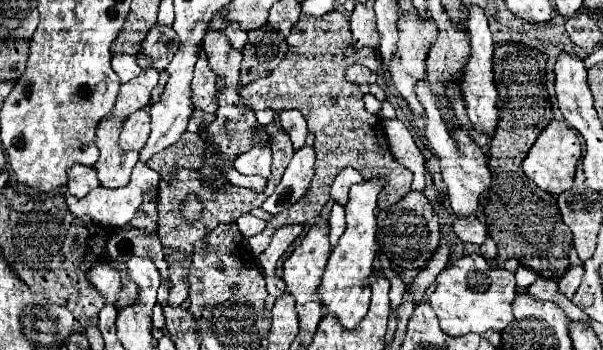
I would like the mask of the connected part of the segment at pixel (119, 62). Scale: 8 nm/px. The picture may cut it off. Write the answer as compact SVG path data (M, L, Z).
M115 54L113 56L113 70L117 72L121 82L129 82L133 76L141 72L141 66L137 66L137 56L127 56L127 54Z

